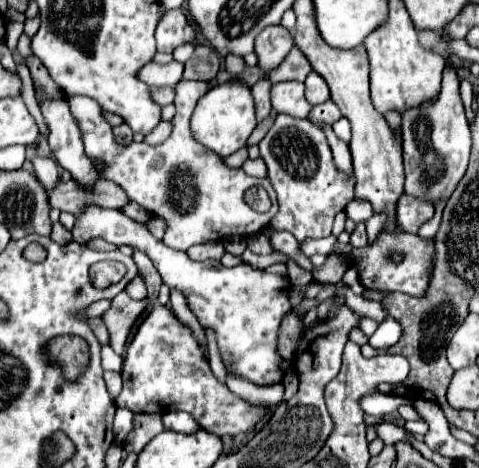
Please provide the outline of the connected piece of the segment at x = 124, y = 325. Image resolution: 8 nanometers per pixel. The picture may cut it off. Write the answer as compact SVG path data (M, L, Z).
M121 292L112 299L111 308L101 316L109 330L109 344L117 354L123 354L129 330L145 308L147 300L133 300L127 292Z

